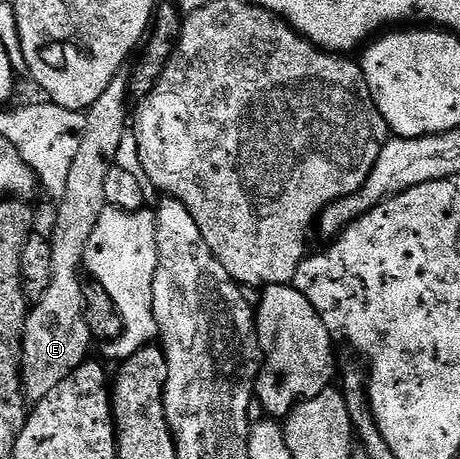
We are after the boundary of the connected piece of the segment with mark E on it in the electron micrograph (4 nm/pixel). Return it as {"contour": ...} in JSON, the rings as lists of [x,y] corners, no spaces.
{"contour":[[[126,71],[115,75],[113,82],[105,86],[105,94],[93,102],[93,106],[85,112],[85,130],[79,136],[77,154],[73,158],[73,167],[69,169],[69,182],[65,182],[65,192],[58,201],[59,213],[55,216],[55,233],[50,233],[49,239],[53,250],[53,282],[49,282],[49,290],[40,300],[34,301],[33,307],[28,311],[27,321],[23,327],[23,394],[28,401],[37,402],[54,390],[56,386],[69,374],[73,374],[88,359],[87,347],[93,344],[93,337],[87,319],[85,318],[86,302],[83,300],[84,277],[79,271],[84,271],[86,247],[89,238],[93,235],[94,227],[101,214],[109,207],[105,198],[105,177],[109,170],[116,167],[118,156],[123,152],[123,139],[129,130],[129,76]]]}

